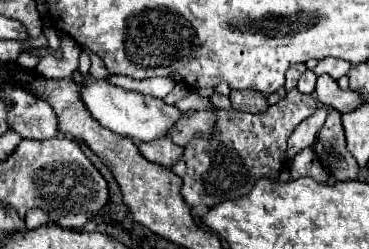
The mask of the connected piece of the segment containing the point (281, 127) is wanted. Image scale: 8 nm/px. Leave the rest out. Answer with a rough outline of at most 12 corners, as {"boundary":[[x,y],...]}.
{"boundary":[[293,88],[261,116],[213,108],[171,166],[201,218],[289,180],[287,138],[317,110]]}

